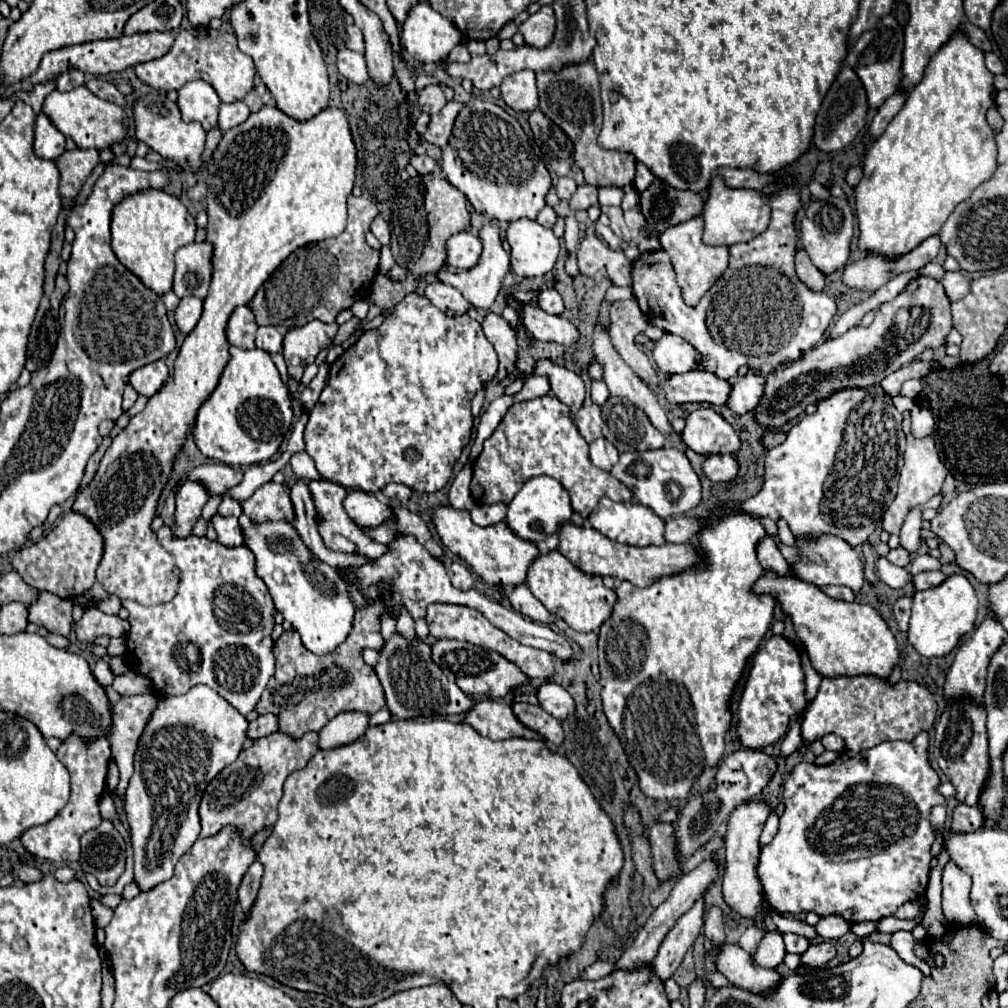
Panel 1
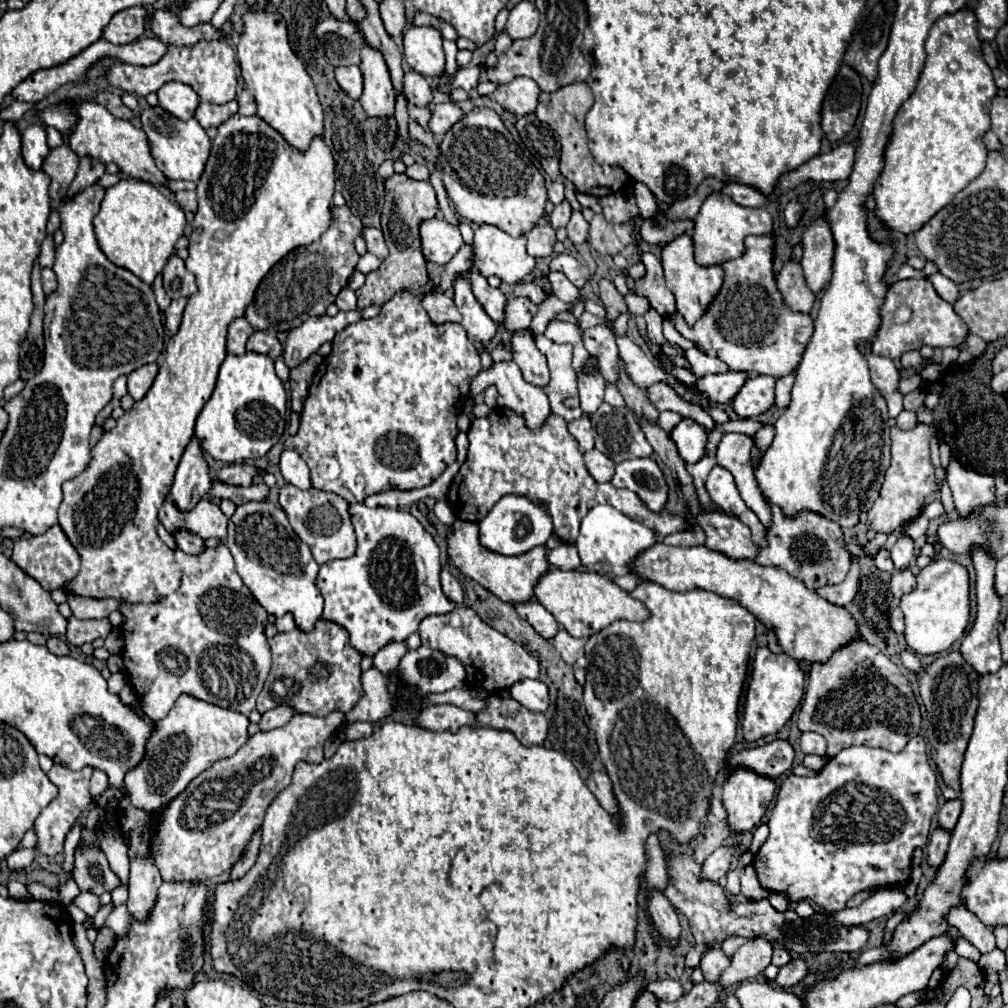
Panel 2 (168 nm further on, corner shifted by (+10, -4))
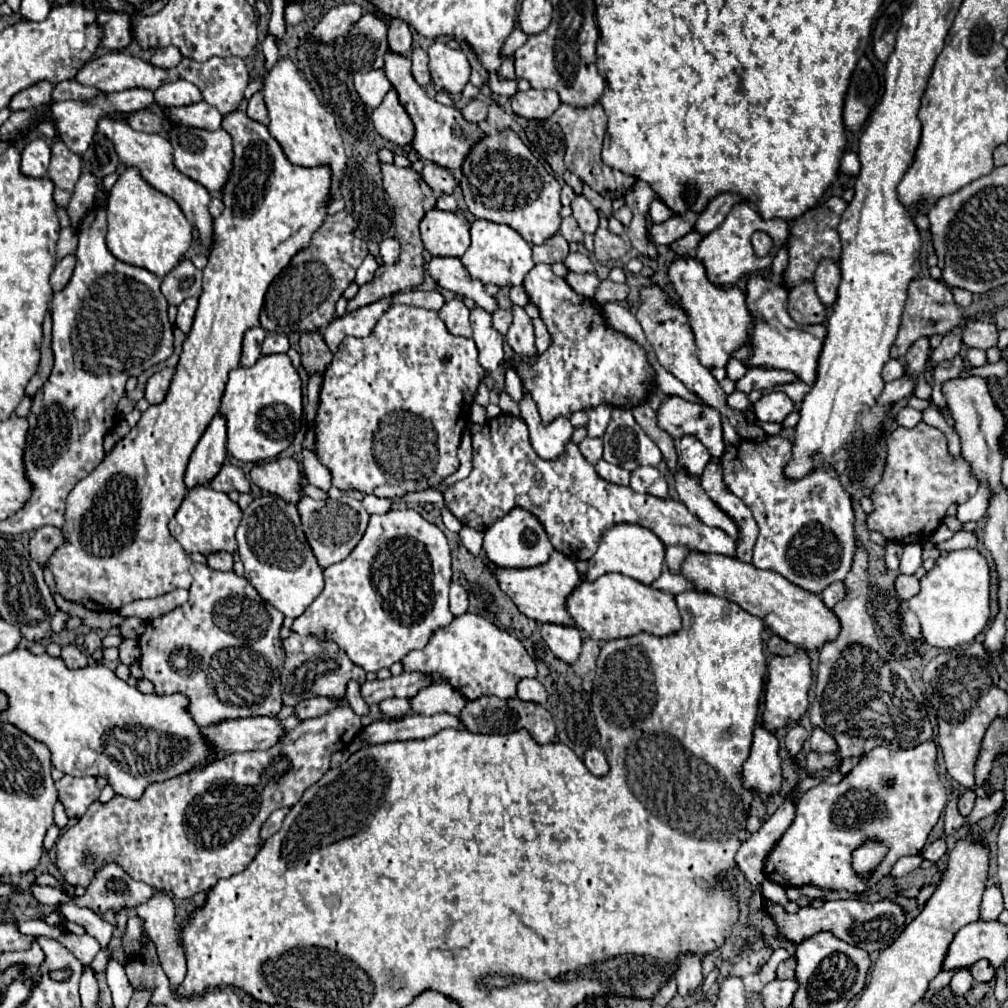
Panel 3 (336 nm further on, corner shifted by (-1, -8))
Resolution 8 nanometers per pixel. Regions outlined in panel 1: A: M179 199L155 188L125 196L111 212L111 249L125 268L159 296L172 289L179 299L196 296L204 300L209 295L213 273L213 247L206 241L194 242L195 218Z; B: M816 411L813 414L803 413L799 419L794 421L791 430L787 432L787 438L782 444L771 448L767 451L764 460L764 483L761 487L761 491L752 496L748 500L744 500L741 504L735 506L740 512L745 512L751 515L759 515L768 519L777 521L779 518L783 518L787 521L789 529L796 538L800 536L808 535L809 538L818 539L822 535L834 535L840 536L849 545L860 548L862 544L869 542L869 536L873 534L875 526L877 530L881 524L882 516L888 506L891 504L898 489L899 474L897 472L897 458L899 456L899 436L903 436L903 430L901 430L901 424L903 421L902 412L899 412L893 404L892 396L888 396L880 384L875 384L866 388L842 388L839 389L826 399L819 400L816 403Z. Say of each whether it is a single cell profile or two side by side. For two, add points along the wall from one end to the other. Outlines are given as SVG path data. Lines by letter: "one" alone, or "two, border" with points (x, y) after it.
A: two, border (193, 241), (183, 245), (174, 254), (175, 269), (173, 272), (172, 288)
B: one

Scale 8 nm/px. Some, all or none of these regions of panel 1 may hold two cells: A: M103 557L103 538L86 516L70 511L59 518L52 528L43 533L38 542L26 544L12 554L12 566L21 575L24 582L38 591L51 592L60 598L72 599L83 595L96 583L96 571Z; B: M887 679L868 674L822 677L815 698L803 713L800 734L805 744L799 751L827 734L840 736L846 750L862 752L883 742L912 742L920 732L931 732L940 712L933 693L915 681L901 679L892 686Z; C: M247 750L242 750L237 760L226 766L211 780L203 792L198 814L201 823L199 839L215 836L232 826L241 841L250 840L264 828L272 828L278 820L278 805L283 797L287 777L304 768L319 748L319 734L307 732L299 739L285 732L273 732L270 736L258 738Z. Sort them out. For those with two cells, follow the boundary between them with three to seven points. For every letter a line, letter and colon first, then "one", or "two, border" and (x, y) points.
A: one
B: one
C: one

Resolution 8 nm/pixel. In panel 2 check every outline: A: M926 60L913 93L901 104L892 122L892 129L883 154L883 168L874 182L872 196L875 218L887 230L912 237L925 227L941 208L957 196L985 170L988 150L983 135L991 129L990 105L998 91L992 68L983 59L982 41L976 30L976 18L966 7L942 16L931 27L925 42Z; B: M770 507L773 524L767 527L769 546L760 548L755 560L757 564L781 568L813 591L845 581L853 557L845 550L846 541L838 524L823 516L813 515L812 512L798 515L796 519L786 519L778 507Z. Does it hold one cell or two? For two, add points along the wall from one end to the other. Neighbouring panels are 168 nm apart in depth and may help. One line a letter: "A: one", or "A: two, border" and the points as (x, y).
A: one
B: one

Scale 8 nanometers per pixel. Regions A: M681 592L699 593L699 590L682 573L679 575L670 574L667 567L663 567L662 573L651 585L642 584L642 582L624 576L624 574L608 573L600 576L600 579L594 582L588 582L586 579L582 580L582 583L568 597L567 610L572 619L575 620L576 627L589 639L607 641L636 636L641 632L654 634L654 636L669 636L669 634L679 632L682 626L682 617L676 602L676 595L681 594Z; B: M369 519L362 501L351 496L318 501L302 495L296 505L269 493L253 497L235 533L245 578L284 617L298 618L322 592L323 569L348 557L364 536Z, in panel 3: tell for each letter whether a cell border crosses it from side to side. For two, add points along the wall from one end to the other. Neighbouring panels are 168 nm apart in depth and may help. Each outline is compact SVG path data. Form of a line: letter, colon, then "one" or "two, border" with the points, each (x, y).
A: two, border (651, 584), (653, 587), (663, 589), (675, 595)
B: two, border (294, 505), (297, 507), (305, 539), (310, 545), (315, 559), (323, 568)

